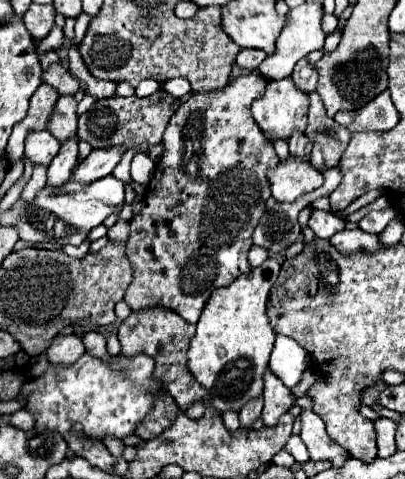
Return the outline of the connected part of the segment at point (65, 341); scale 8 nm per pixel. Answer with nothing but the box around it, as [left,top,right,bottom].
[46,334,84,364]

